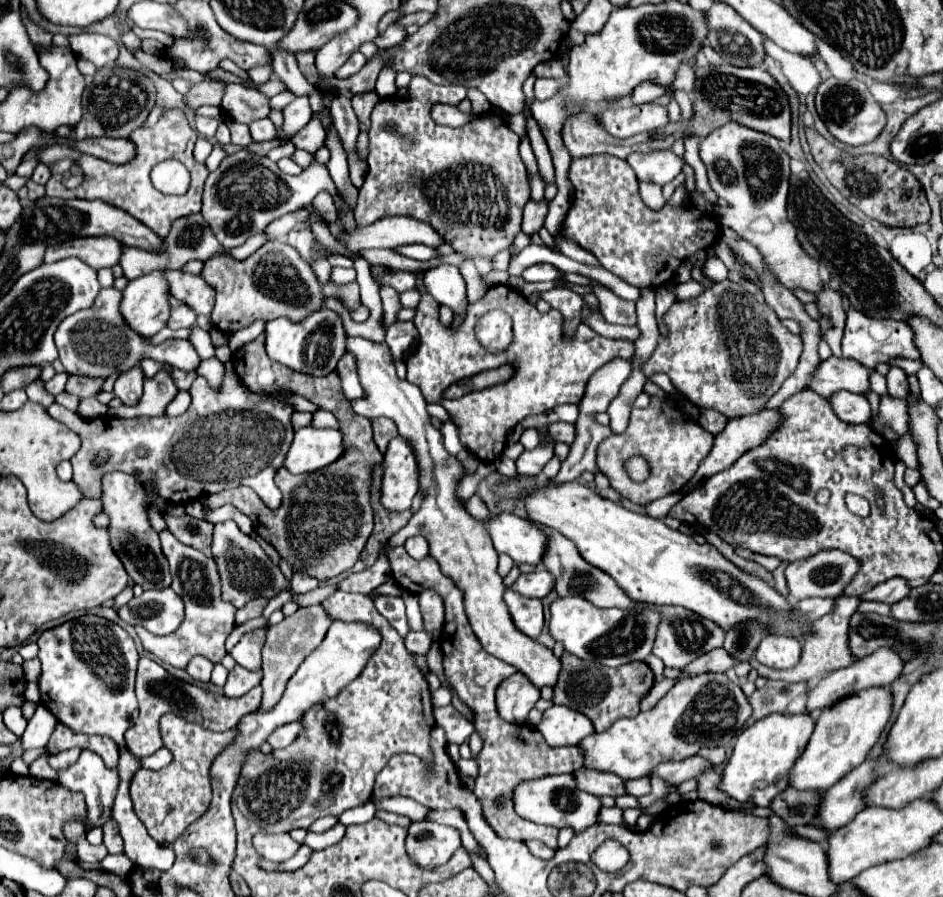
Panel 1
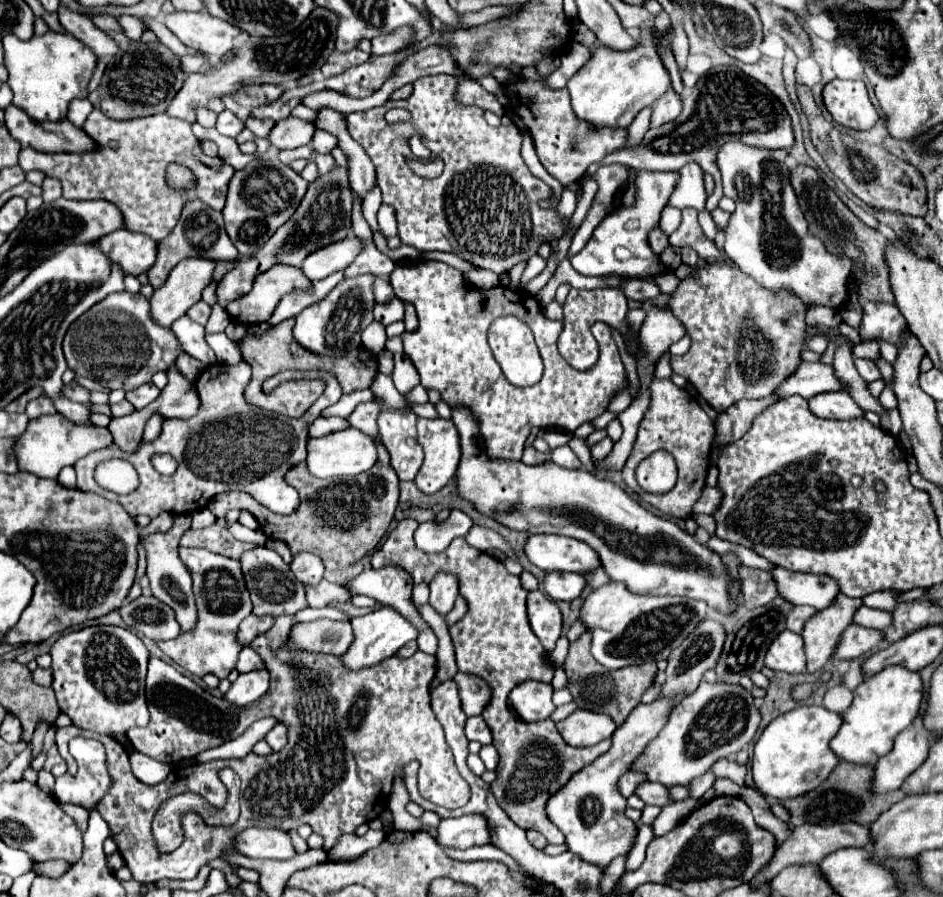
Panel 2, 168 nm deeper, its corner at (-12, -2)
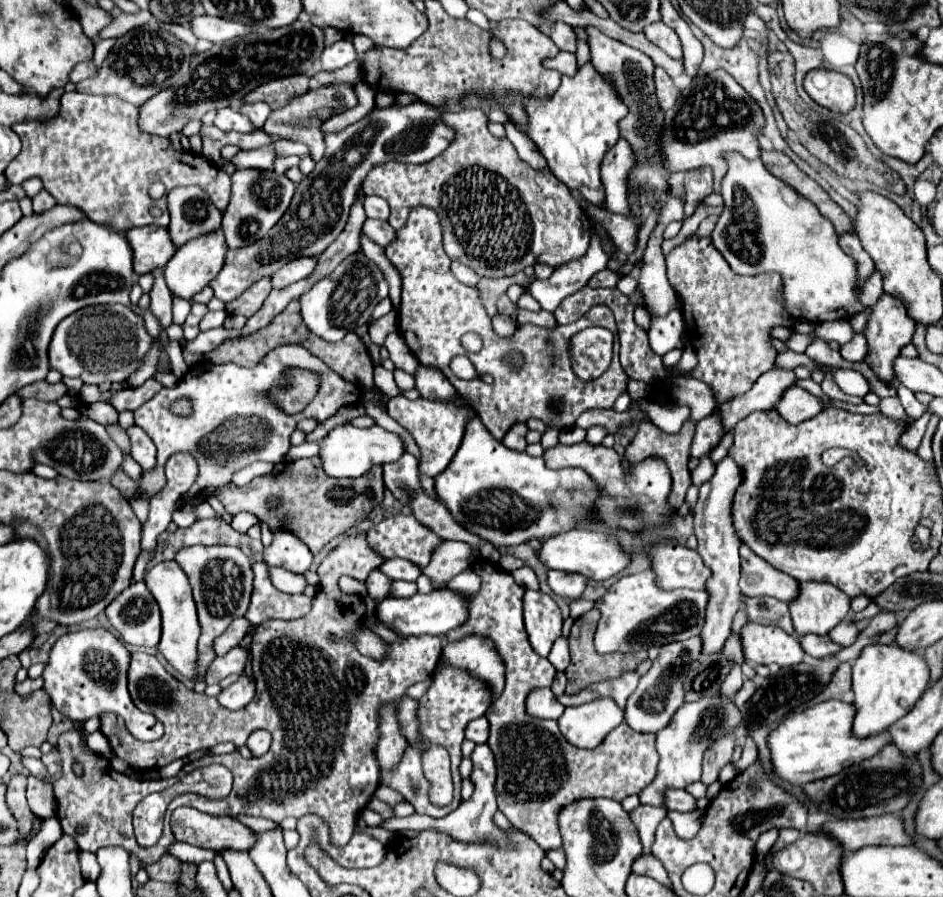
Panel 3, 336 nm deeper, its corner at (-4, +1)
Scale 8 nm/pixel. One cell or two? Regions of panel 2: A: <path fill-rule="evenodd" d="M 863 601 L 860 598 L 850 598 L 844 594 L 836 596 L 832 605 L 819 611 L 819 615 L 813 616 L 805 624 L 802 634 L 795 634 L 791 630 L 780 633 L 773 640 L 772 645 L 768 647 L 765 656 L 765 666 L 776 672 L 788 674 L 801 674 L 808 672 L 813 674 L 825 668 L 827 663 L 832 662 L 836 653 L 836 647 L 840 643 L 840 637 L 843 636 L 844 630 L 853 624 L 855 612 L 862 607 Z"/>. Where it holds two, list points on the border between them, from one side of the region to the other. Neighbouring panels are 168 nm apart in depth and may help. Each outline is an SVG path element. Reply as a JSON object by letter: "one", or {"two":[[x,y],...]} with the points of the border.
{"A":{"two":[[802,634],[805,653],[806,671]]}}

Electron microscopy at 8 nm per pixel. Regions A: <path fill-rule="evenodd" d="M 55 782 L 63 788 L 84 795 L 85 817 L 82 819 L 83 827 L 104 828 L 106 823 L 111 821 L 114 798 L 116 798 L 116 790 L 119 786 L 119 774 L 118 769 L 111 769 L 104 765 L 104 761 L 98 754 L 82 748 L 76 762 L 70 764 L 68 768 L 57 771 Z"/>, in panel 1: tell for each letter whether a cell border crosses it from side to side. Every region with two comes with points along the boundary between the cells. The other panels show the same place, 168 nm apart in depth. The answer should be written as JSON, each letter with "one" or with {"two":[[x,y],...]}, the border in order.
{"A":"one"}

